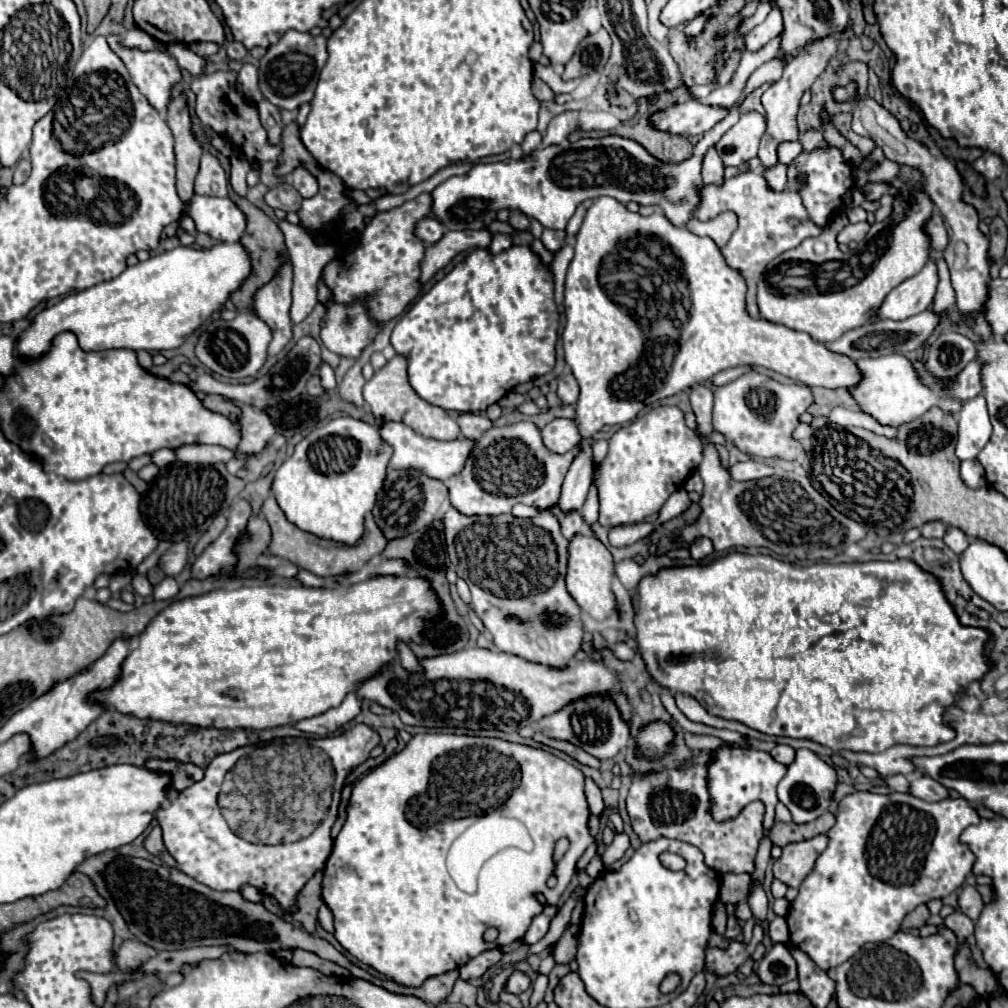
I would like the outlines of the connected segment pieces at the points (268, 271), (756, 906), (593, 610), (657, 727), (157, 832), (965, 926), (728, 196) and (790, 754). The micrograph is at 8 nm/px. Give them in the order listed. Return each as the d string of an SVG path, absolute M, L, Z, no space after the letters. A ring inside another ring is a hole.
M230 189L230 199L246 213L246 217L248 217L248 227L246 227L246 233L244 233L244 237L240 239L242 243L244 243L244 247L250 251L250 255L252 255L252 275L244 281L244 285L240 287L240 291L236 291L234 295L232 295L232 303L236 305L236 309L238 311L252 311L252 297L256 295L256 289L260 289L262 285L266 285L268 281L272 281L274 277L276 277L276 273L278 273L278 269L284 265L284 263L288 263L290 261L290 255L288 255L288 251L286 251L286 245L284 245L284 235L282 235L282 231L280 231L280 227L268 217L268 215L264 215L260 209L256 209L246 197L240 197L238 193L234 193L232 189Z
M754 883L754 889L750 893L748 903L750 903L750 909L752 909L752 913L754 913L756 919L764 919L766 917L768 899L766 899L766 893L764 893L764 889L762 889L760 883Z
M578 533L570 543L566 587L568 593L574 597L574 601L582 607L582 611L594 617L596 621L604 621L616 613L616 595L612 591L612 577L614 577L614 561L604 543L592 533Z
M662 721L650 723L636 737L638 751L640 751L640 755L646 755L646 757L662 755L668 749L672 737L674 737L674 733L666 723L662 723Z
M156 825L154 829L152 829L152 833L146 837L146 841L144 841L144 847L152 853L152 855L156 855L156 857L160 857L166 865L170 865L170 867L174 867L176 865L176 861L174 861L174 857L166 851L166 847L164 847L164 843L162 843L162 829Z
M960 911L948 915L948 917L944 919L944 925L956 933L958 943L966 941L966 937L974 933L974 923L972 923L964 913L960 913Z
M750 171L724 179L722 185L702 185L700 209L696 209L696 219L706 221L716 217L722 211L734 211L738 215L738 227L732 233L726 247L722 249L722 253L726 261L734 269L738 269L748 283L748 293L746 293L748 313L752 317L760 317L760 311L756 305L756 283L762 275L762 269L780 253L794 249L804 239L818 237L820 227L808 219L808 211L804 209L798 193L794 191L774 193L766 187L766 179L762 175L750 173Z
M776 745L772 751L770 751L770 757L782 765L790 765L794 761L794 749L788 747L788 745Z

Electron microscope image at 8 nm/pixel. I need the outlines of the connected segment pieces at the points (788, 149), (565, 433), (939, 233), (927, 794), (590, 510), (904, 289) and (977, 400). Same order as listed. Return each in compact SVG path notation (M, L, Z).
M798 141L783 142L778 147L778 161L788 165L792 159L796 159L800 155L800 151L802 151L802 147L798 145Z
M558 417L544 427L542 439L544 439L544 445L554 453L566 453L582 441L576 421L564 419L564 417Z
M938 209L934 211L932 219L928 221L928 225L926 225L926 233L930 235L932 249L936 249L936 251L944 251L944 249L946 249L948 233L946 233L946 225L944 225L944 219L942 219L942 215L940 215Z
M924 775L910 777L910 791L912 791L912 795L916 795L924 801L942 801L948 797L948 791L940 783L936 783Z
M594 485L590 487L588 499L584 503L584 521L586 521L588 527L598 521L598 497L596 497L596 487Z
M928 261L920 273L902 281L888 297L884 305L878 309L878 319L908 319L916 313L922 313L932 305L934 293L938 285L938 271L936 263Z
M976 395L974 399L966 401L958 417L960 417L958 419L960 429L958 429L956 455L960 461L976 459L978 451L988 443L992 435L992 425L988 419L984 395Z

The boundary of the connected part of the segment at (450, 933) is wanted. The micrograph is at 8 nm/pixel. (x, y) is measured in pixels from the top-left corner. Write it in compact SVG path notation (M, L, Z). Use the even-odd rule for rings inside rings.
M442 733L414 735L400 753L354 785L346 823L334 839L322 879L322 899L326 905L330 899L330 909L334 913L334 937L350 955L376 969L380 975L406 987L420 987L428 977L458 969L482 951L522 939L530 921L542 913L544 905L558 903L576 873L576 861L594 841L588 835L588 819L590 809L584 797L582 771L544 749L488 737ZM518 787L520 795L524 795L520 797L520 805L528 809L522 809L520 815L508 817L524 821L528 833L532 833L532 853L516 853L516 857L508 857L508 861L504 861L504 869L500 869L500 865L494 869L492 865L492 869L488 869L488 877L484 877L484 885L480 885L476 893L460 893L460 889L452 885L448 869L444 869L444 853L448 853L448 845L452 845L456 835L460 835L460 823L454 821L488 809L500 809L514 791L518 791ZM562 837L570 841L570 849L558 863L554 863L554 845ZM554 873L558 881L552 889L546 881ZM536 893L542 893L546 903L540 903L534 897ZM488 927L496 927L500 931L498 939L492 943L484 943L484 931Z

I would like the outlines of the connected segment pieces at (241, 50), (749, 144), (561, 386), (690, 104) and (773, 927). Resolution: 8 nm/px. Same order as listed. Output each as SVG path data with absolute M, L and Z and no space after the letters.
M238 41L226 43L224 47L226 47L226 53L228 53L228 59L230 59L230 61L240 61L240 59L244 59L246 53L248 53L246 47L244 47L242 43L238 43Z
M752 111L740 115L740 121L734 127L730 127L716 143L724 167L732 167L732 165L738 167L750 161L752 157L756 157L764 129L766 129L766 121L760 113Z
M570 371L558 377L558 397L562 399L564 405L574 405L578 401L578 393L580 393L578 381Z
M684 101L668 105L662 111L656 111L650 115L652 127L666 133L678 133L678 135L702 135L710 131L718 121L722 121L728 115L722 107L710 107L700 101Z
M774 919L768 927L768 933L774 943L788 943L788 927L786 919Z

